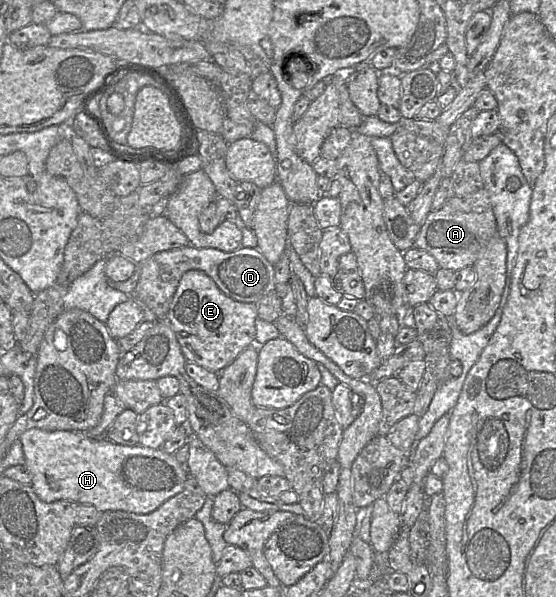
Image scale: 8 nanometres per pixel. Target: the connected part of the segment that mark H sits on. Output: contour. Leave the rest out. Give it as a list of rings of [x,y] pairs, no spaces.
[[[30,429],[20,435],[25,466],[32,474],[31,487],[44,502],[59,500],[73,501],[78,504],[89,504],[98,511],[123,510],[136,514],[149,514],[161,506],[169,498],[182,491],[188,475],[174,457],[161,448],[153,449],[142,445],[125,446],[105,438],[93,438],[86,432],[47,431]]]

